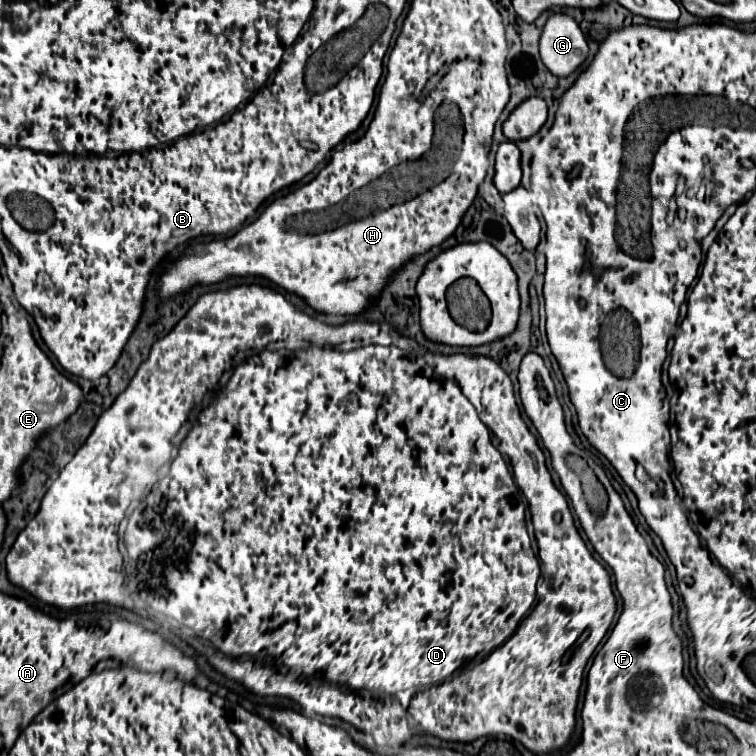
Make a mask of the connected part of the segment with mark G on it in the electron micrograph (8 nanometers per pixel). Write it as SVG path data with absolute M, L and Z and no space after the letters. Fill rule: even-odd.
M552 14L542 26L540 56L554 76L568 76L588 56L588 44L576 20L568 14Z

